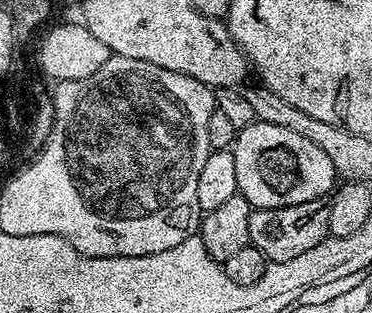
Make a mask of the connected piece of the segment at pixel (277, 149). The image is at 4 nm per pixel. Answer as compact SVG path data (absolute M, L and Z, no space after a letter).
M256 123L240 129L233 152L239 193L256 209L280 209L293 203L318 201L336 188L337 174L325 151L285 127Z

